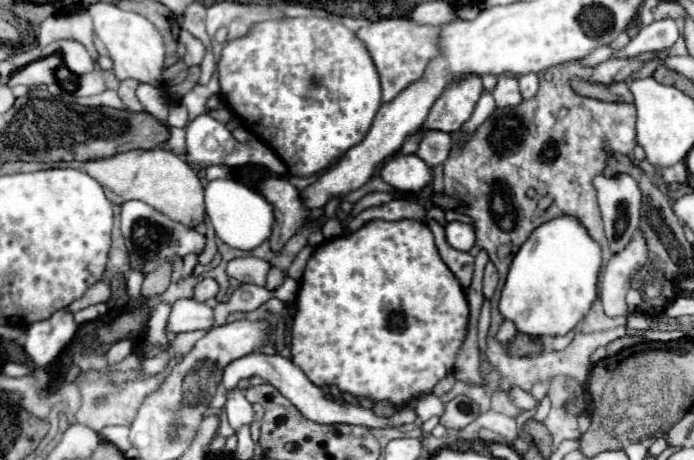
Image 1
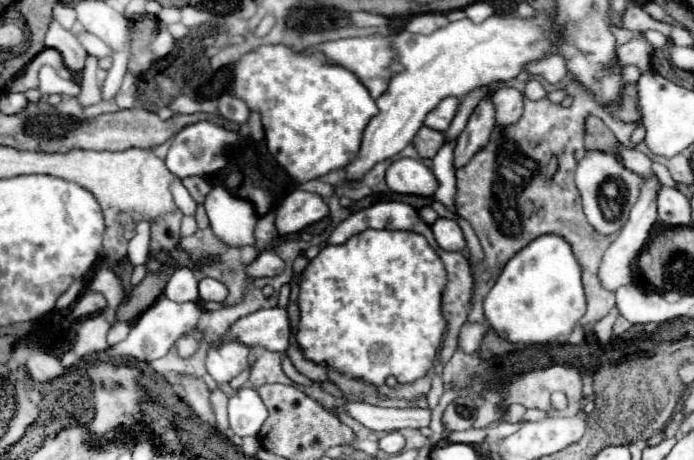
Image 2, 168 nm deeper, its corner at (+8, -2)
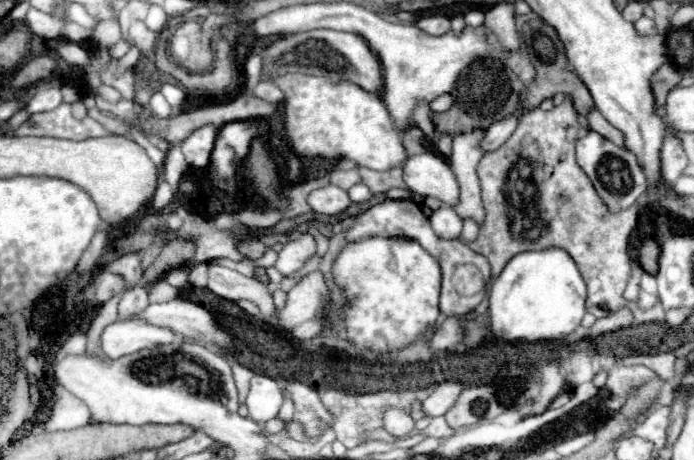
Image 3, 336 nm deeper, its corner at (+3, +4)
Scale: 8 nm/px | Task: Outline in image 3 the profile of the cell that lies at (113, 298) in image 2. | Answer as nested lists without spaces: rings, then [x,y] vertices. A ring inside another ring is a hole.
[[[143,251],[121,255],[119,259],[115,259],[115,261],[109,265],[109,271],[123,275],[123,277],[127,279],[127,287],[139,285],[139,283],[143,281],[143,267],[141,267],[141,257],[143,257]]]

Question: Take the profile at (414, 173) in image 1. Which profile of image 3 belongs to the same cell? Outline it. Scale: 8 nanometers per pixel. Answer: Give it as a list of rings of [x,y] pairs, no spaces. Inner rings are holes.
[[[431,151],[411,155],[403,165],[403,179],[411,193],[435,197],[445,205],[459,203],[459,183],[447,161]]]

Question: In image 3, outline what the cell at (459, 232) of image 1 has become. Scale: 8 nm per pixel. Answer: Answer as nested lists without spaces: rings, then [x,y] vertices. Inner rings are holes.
[[[439,207],[437,211],[431,213],[431,227],[433,231],[443,237],[443,239],[457,239],[463,229],[463,219],[455,213],[453,207]]]

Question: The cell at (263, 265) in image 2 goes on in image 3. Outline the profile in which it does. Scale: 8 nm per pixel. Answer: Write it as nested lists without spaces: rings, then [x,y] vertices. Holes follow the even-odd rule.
[[[305,231],[299,237],[285,243],[285,247],[279,251],[279,259],[275,263],[275,269],[283,277],[289,277],[289,275],[297,273],[305,265],[305,261],[313,255],[315,255],[315,235]]]

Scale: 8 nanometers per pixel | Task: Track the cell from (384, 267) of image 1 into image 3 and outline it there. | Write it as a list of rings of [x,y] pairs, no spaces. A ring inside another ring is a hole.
[[[373,237],[359,243],[349,243],[333,265],[333,275],[337,285],[343,287],[345,301],[349,309],[345,309],[345,331],[353,345],[367,347],[379,353],[389,353],[407,347],[417,341],[421,335],[431,333],[439,315],[439,287],[441,287],[441,269],[439,263],[413,239],[397,237]]]

